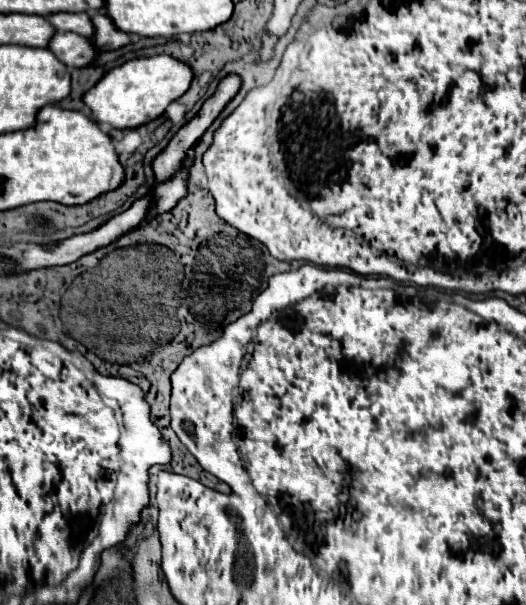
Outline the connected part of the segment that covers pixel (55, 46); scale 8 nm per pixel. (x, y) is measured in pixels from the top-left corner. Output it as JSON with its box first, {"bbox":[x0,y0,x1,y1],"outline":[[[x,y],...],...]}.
{"bbox":[48,32,96,68],"outline":[[[54,32],[48,42],[48,50],[66,66],[82,68],[90,64],[96,56],[96,48],[92,46],[90,38],[76,36],[72,32]]]}

